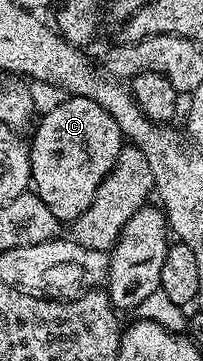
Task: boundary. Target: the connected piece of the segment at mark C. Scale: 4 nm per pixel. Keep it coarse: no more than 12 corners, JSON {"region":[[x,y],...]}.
{"region":[[72,96],[36,123],[32,189],[71,224],[119,156],[119,124]]}

